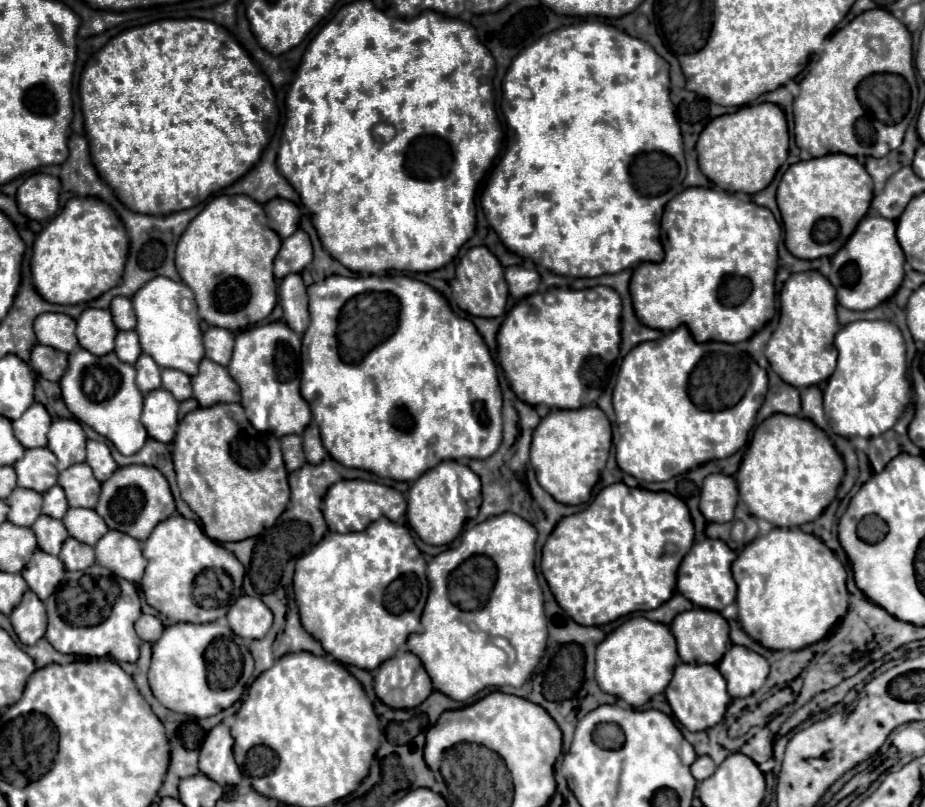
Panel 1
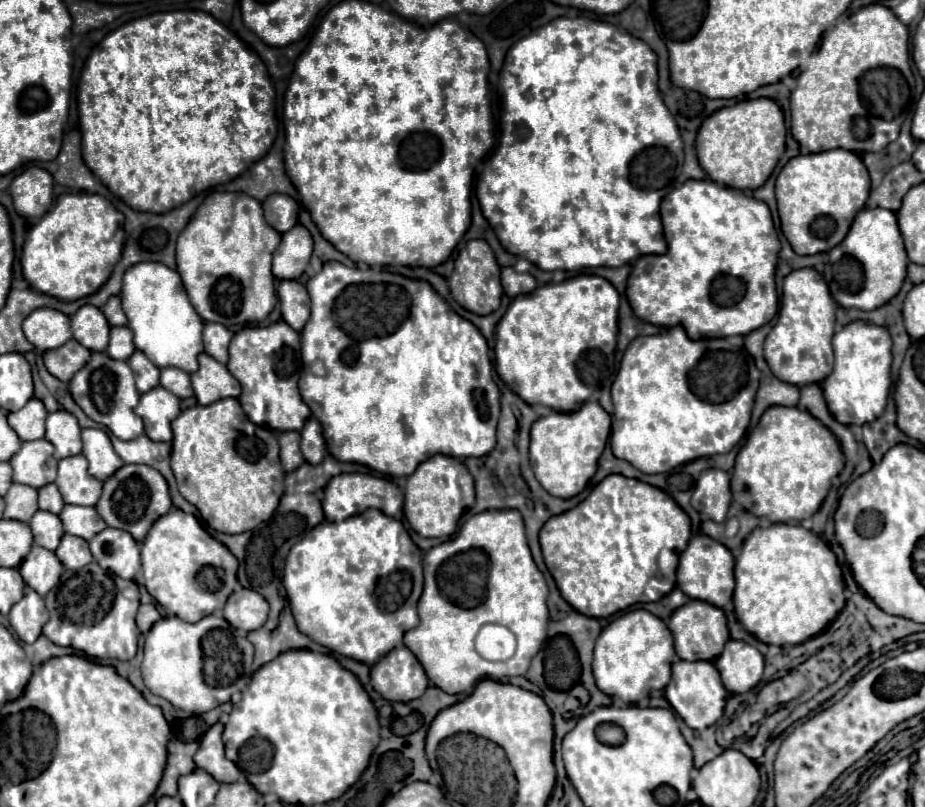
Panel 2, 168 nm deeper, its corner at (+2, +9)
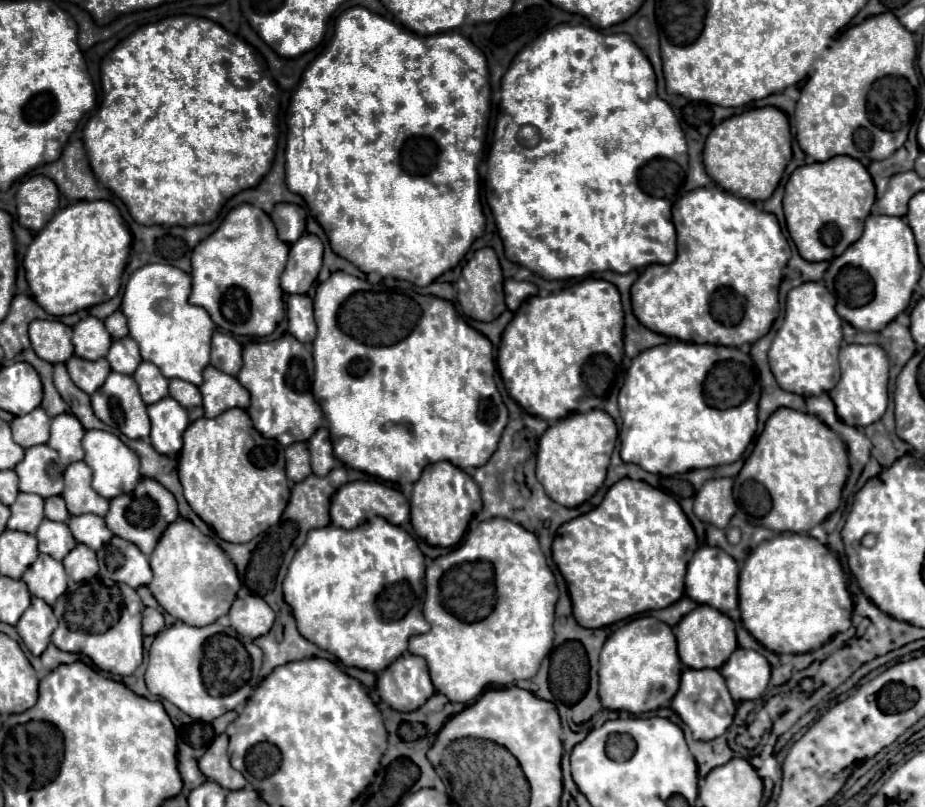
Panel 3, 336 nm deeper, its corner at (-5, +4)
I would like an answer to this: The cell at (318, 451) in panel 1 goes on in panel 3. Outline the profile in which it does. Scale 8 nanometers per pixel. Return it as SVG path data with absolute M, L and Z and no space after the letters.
M319 428L307 444L309 444L309 452L311 452L313 474L327 476L331 472L331 468L335 466L335 456L333 456L331 440L329 440L329 430Z

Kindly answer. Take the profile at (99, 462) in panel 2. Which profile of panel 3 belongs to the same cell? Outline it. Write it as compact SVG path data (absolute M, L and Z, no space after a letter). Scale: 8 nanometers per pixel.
M87 430L83 436L83 450L85 450L83 462L93 472L91 486L99 496L113 500L113 496L121 496L121 492L133 492L133 488L137 486L137 480L141 480L139 460L137 460L137 454L129 446L125 446L115 434L105 430Z

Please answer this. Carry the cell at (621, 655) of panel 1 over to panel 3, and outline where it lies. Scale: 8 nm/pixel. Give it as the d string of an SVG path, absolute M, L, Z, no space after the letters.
M651 616L633 618L621 628L617 628L605 642L599 656L599 698L605 710L625 710L629 714L639 716L667 706L677 694L683 665L677 656L677 642L671 628Z

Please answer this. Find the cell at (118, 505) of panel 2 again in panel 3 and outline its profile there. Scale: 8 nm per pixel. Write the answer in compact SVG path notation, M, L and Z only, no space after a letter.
M143 478L133 492L121 494L121 496L111 500L105 522L107 522L107 528L115 536L133 542L143 554L149 556L155 550L165 528L171 522L175 522L177 518L179 518L179 512L177 512L177 502L175 502L173 494L165 486L161 486L157 480Z

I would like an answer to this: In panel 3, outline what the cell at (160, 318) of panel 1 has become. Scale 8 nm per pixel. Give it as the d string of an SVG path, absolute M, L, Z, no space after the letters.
M145 264L143 268L135 270L125 286L121 312L125 312L129 324L129 336L139 344L141 358L153 362L165 378L181 378L195 386L203 382L203 370L209 366L209 352L211 352L211 336L215 330L213 320L201 306L189 304L191 292L191 276L179 268L169 264Z

